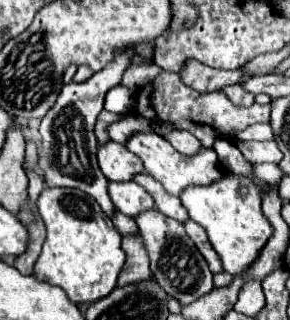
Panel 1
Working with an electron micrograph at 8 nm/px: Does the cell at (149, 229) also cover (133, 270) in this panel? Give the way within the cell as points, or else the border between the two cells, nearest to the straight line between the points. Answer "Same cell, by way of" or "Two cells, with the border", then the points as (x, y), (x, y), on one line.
Two cells, with the border (138, 235), (142, 238), (144, 247), (146, 248), (149, 257), (149, 266), (152, 270), (153, 278)

